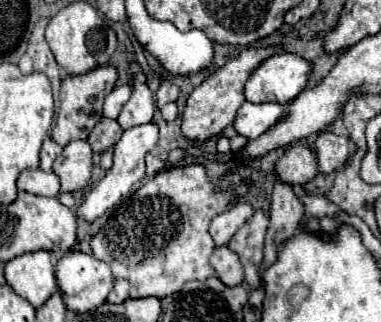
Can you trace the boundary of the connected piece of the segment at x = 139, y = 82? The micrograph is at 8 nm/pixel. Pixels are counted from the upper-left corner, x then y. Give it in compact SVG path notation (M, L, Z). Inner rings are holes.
M135 60L129 64L129 76L131 76L129 84L133 86L133 94L117 118L123 130L151 122L153 112L155 112L153 92L147 84L147 74L141 70L141 66Z

